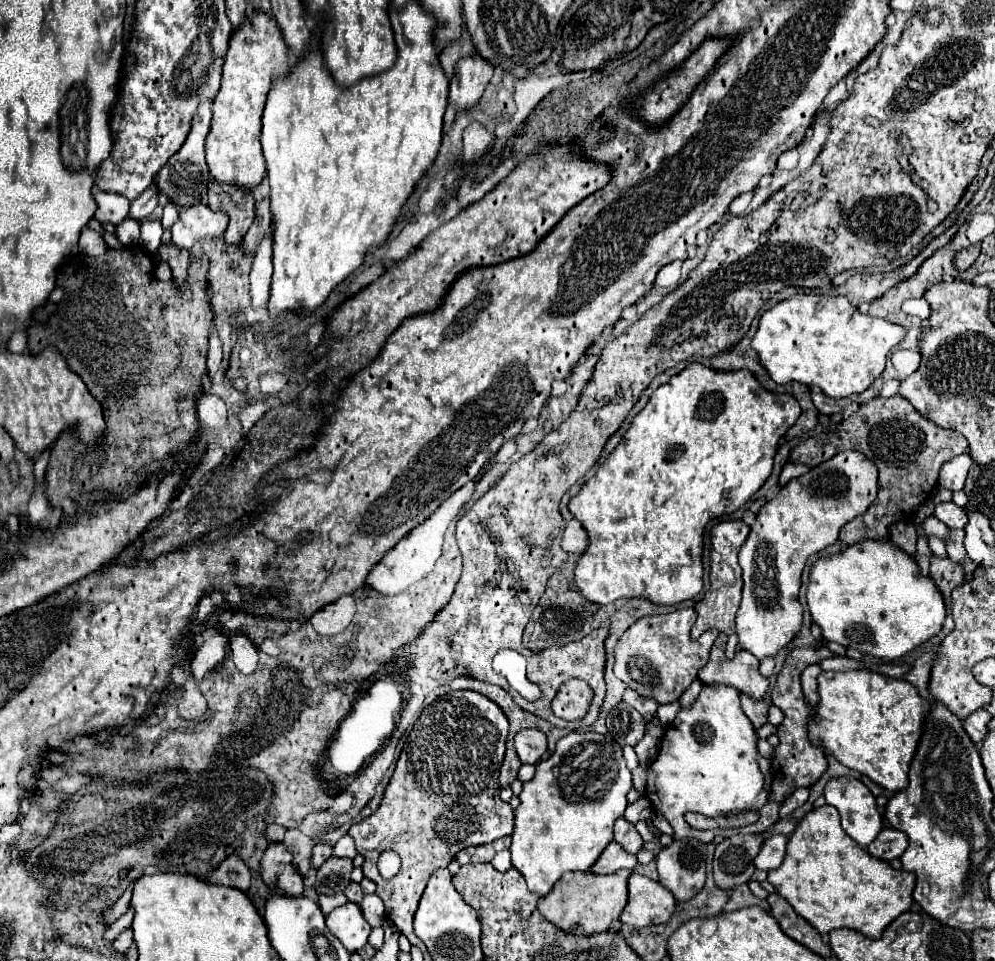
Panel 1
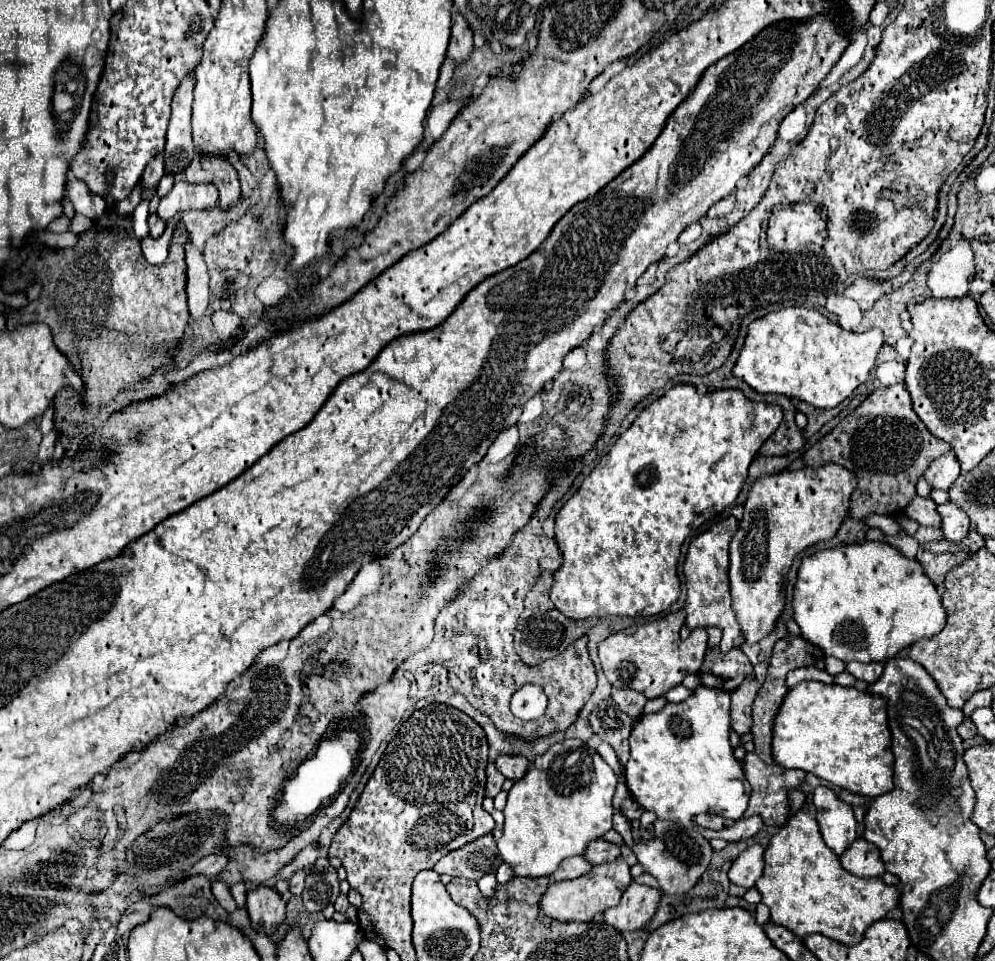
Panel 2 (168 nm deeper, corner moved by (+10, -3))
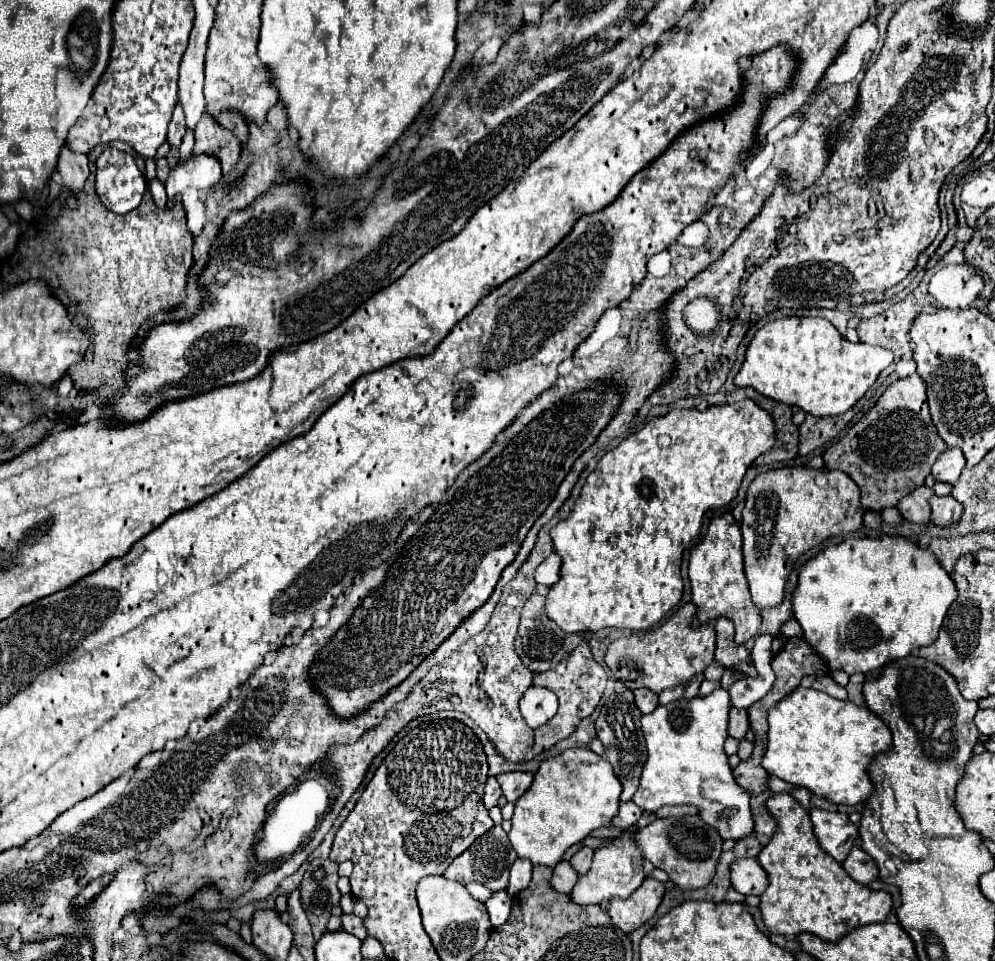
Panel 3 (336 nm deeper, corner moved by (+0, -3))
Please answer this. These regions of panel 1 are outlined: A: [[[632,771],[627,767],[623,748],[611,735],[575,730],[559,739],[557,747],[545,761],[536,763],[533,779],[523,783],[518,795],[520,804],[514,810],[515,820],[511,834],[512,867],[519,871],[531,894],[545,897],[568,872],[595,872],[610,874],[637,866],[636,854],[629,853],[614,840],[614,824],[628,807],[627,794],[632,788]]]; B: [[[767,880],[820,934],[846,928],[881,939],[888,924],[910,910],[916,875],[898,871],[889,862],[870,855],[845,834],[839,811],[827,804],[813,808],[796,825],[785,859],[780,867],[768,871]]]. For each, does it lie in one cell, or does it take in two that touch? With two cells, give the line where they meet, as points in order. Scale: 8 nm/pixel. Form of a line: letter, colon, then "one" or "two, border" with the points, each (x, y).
A: two, border (613, 839), (599, 855), (597, 861), (590, 869), (591, 871)
B: one

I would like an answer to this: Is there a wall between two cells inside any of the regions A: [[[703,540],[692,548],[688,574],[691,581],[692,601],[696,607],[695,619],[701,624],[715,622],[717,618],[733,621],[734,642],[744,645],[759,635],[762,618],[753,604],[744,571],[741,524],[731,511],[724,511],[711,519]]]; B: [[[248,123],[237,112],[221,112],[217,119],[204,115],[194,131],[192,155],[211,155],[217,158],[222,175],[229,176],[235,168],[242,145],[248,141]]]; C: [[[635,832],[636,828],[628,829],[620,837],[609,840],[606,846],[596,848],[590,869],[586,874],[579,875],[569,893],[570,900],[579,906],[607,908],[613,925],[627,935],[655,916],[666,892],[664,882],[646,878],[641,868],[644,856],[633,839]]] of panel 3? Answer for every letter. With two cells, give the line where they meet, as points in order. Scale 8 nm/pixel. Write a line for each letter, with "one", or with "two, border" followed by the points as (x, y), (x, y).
A: one
B: two, border (215, 120), (229, 131), (242, 144)
C: two, border (646, 879), (626, 898), (613, 897), (607, 903), (607, 907)

